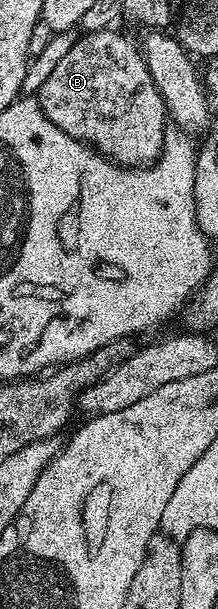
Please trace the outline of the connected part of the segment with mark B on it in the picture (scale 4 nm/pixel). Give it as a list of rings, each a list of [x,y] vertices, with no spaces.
[[[115,31],[78,35],[35,98],[63,134],[83,141],[122,168],[143,168],[154,163],[165,146],[166,106],[138,45]]]

